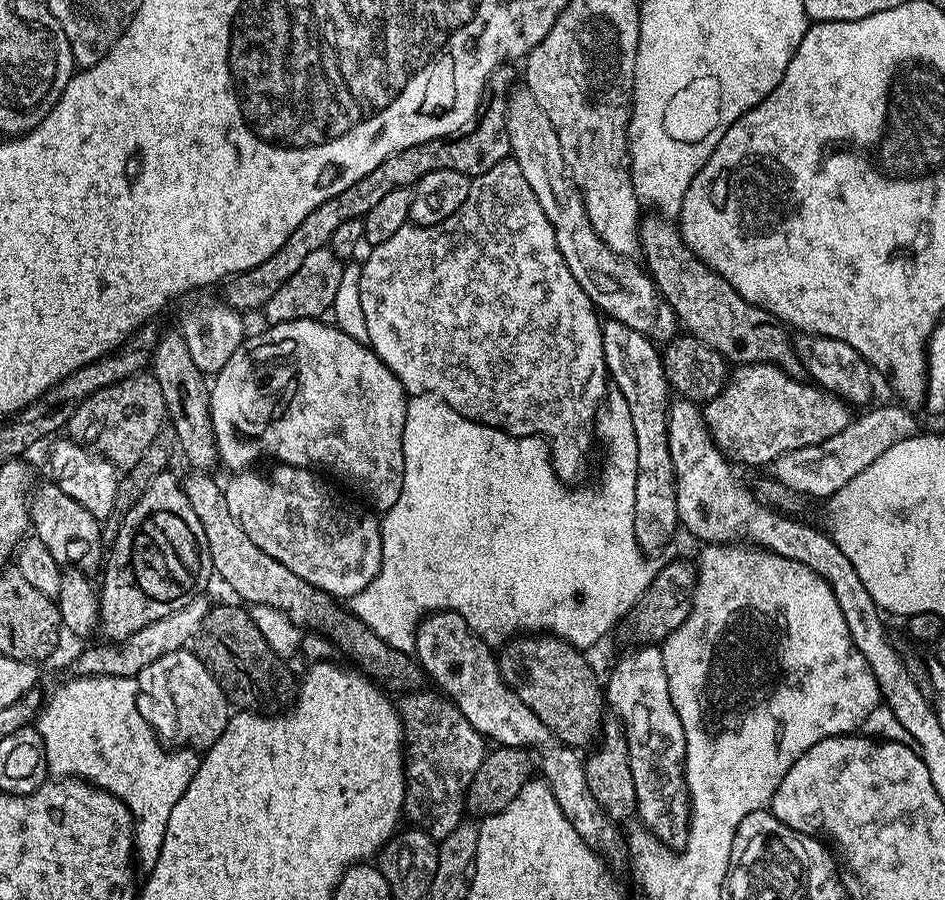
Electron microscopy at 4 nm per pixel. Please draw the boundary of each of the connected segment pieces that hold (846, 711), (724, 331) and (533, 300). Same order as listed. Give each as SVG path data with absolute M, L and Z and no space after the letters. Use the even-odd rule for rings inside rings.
M736 542L709 543L701 547L700 573L694 576L694 591L691 593L692 611L686 622L682 622L682 626L678 626L678 630L674 630L662 642L662 646L668 650L668 665L664 667L666 678L672 676L672 684L668 687L670 698L676 696L674 704L680 704L678 718L681 719L682 727L688 728L689 786L696 795L696 832L692 832L692 848L696 848L700 856L712 856L712 864L716 864L716 868L712 868L712 876L723 876L725 880L728 879L730 861L734 856L732 843L742 818L765 811L771 805L772 796L778 790L782 778L786 778L790 766L794 766L794 762L798 762L798 758L802 758L810 746L831 736L855 733L867 718L866 708L862 708L862 700L856 700L856 690L852 692L848 688L846 676L832 676L832 668L864 668L867 662L852 646L850 631L847 630L830 585L802 562L780 557L759 546L749 547L739 548Z
M659 214L651 215L641 219L638 248L644 251L643 263L655 280L661 296L671 305L675 319L681 325L685 324L689 333L696 334L699 333L700 320L708 324L716 316L714 347L725 361L733 365L775 362L780 366L788 366L792 360L792 348L784 333L785 325L780 322L767 324L764 321L765 309L747 304L714 269L701 262L688 249L688 244L680 237L679 227L671 219Z
M509 158L498 162L494 166L490 166L490 170L486 170L486 174L475 177L469 183L468 197L466 202L462 202L462 206L458 206L458 210L450 218L446 218L442 222L438 222L434 226L421 226L421 224L406 223L402 226L402 230L398 230L398 234L394 234L394 238L390 238L386 242L375 245L371 249L372 252L368 256L368 261L363 261L360 269L360 301L362 302L362 314L366 318L366 330L368 331L367 343L370 345L373 352L380 357L380 361L385 364L390 371L393 372L397 378L404 376L404 380L408 380L408 385L404 387L404 391L408 393L411 388L416 388L412 396L431 396L439 398L448 404L455 412L460 412L467 420L475 420L480 416L478 423L485 424L486 421L492 420L489 425L492 428L500 428L503 432L507 428L512 428L510 435L516 432L534 432L536 428L548 428L548 432L576 432L583 433L583 428L587 426L592 420L592 415L596 412L596 407L601 404L605 399L604 396L604 380L606 384L606 369L604 367L604 341L606 339L605 333L600 333L600 324L596 321L598 312L593 304L583 292L581 286L575 281L574 275L567 269L567 264L563 260L562 254L559 252L558 242L555 241L554 228L551 226L550 221L546 218L546 213L542 210L542 205L535 197L534 191L530 188L530 184L526 182L526 177L522 174L522 169L518 162ZM424 388L432 388L429 394L425 392Z

